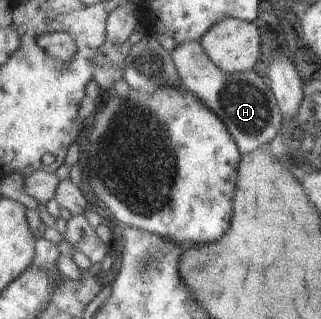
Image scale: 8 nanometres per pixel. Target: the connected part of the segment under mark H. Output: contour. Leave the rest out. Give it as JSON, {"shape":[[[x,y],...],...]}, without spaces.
{"shape":[[[197,41],[178,43],[169,52],[176,64],[182,85],[203,105],[206,106],[227,127],[229,134],[237,143],[241,154],[251,154],[263,145],[269,144],[279,133],[282,114],[271,89],[255,73],[247,71],[227,74],[216,67],[205,54]]]}

